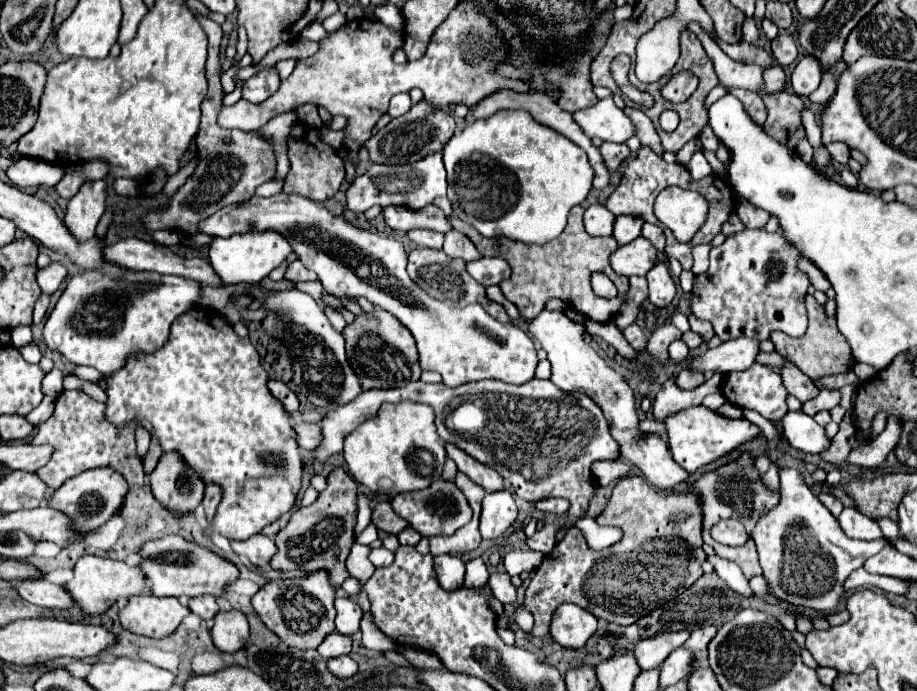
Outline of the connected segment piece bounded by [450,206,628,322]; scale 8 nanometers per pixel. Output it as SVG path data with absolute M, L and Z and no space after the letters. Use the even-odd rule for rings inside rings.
M574 206L570 210L568 224L566 224L564 232L556 240L552 240L544 246L536 246L536 244L528 246L528 244L508 240L508 238L484 238L480 232L476 232L476 228L472 228L470 224L466 224L458 218L450 218L450 224L452 224L454 230L466 234L474 242L474 246L478 248L478 252L482 256L500 256L512 266L512 276L508 280L500 282L500 288L502 288L504 296L512 304L516 304L522 318L526 318L526 320L536 318L544 310L544 306L550 298L560 298L568 306L576 308L578 312L588 316L590 320L606 322L606 320L612 320L618 314L618 310L622 306L622 298L628 290L628 278L616 274L610 268L608 258L618 248L618 242L614 240L614 236L606 236L606 238L590 236L584 230L582 214L584 214L584 208ZM594 272L602 272L614 282L614 286L618 288L616 298L600 298L600 296L594 294L594 290L590 286L590 276Z

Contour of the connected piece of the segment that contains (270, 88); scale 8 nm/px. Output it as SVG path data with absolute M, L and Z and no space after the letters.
M276 68L262 70L242 84L242 98L250 102L262 102L278 90L280 82Z

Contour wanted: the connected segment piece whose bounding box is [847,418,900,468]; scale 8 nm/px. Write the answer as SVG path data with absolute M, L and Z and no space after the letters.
M890 418L884 432L880 436L876 436L872 442L866 442L866 444L852 449L847 461L862 468L878 467L878 464L882 464L886 460L888 452L892 452L892 448L898 444L898 438L900 438L898 426L900 426L898 420Z

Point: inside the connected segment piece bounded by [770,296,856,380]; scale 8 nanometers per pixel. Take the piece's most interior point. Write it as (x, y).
(822, 351)

